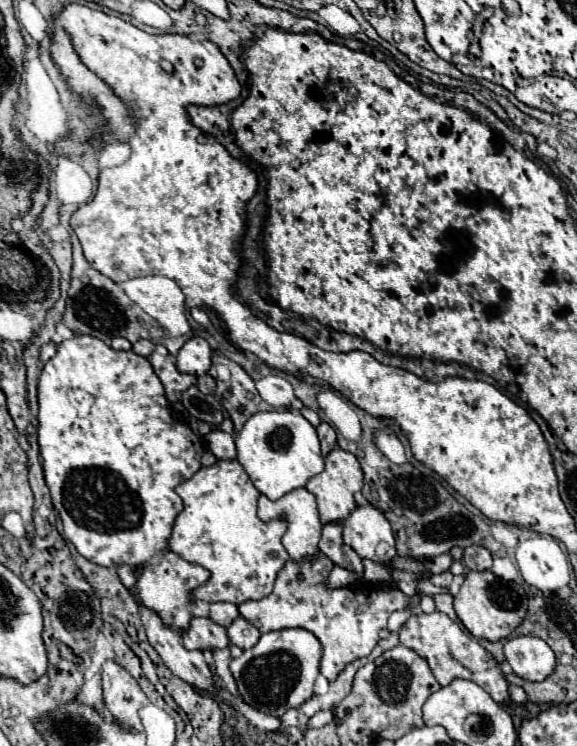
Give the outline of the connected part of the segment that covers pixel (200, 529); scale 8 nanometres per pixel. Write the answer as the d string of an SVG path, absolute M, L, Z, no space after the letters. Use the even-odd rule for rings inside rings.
M218 459L214 465L202 467L192 479L180 483L176 493L184 501L184 509L174 521L174 529L168 537L168 551L174 551L194 565L214 565L208 567L212 577L202 587L194 589L192 597L208 603L226 601L240 605L270 595L278 573L288 561L288 553L282 545L282 535L288 523L282 517L272 521L262 521L258 517L258 489L250 483L242 465L236 459ZM222 551L230 553L226 555ZM218 565L222 567L218 569Z

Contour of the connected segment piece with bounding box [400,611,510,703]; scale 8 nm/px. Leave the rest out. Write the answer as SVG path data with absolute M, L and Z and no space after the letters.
M434 611L430 615L428 613L410 615L410 619L404 623L400 631L400 643L404 647L414 649L428 661L440 685L448 685L452 679L468 679L486 689L496 703L506 703L510 699L508 683L504 679L504 673L500 671L498 661L476 639L468 637L448 615L440 611Z

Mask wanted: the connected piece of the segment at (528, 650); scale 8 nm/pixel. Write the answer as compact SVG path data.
M534 635L508 639L504 655L514 673L526 681L544 681L556 669L556 657L550 645Z

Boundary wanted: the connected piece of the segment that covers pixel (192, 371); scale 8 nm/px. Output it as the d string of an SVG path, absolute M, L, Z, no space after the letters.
M192 337L182 345L182 349L176 355L176 367L180 373L188 373L194 377L200 377L208 373L212 359L212 349L204 337Z

